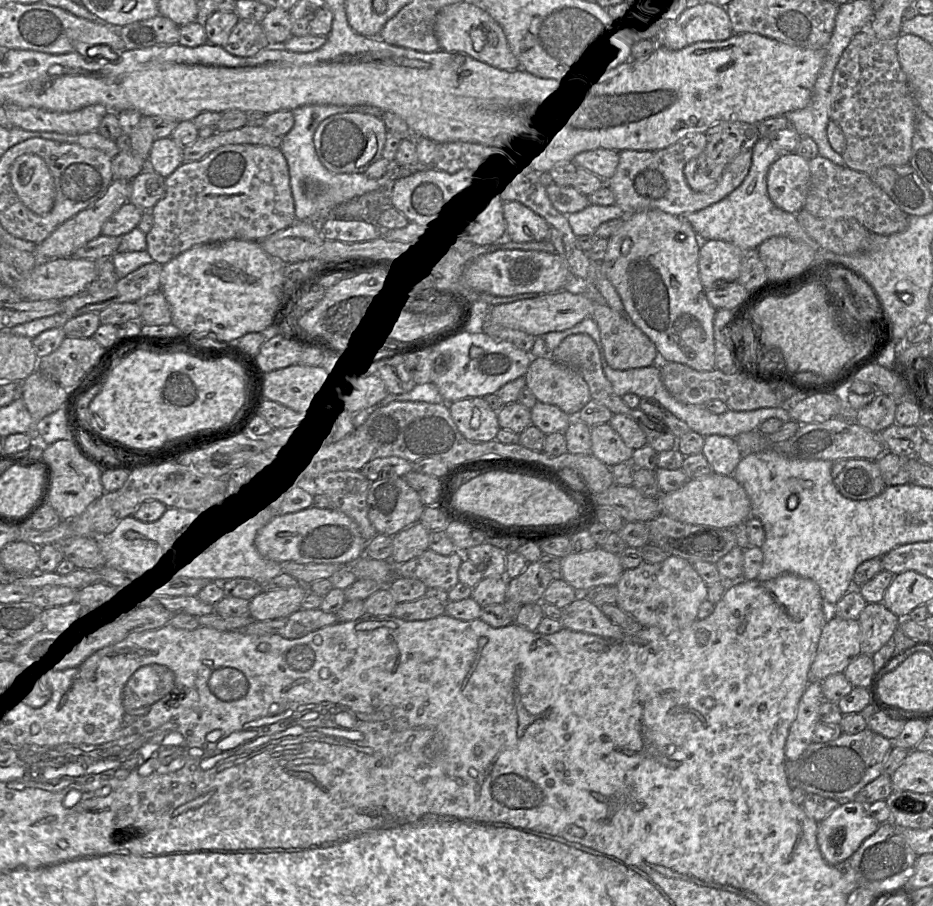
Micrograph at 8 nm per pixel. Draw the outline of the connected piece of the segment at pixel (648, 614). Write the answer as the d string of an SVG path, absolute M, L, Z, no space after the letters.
M670 555L659 563L643 561L636 568L625 569L615 586L616 604L623 611L643 627L656 626L662 632L679 630L694 622L708 591L708 586L692 563L676 555Z

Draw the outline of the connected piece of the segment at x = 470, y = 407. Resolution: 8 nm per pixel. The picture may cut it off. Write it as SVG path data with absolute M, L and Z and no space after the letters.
M483 397L457 400L448 404L450 415L460 433L471 442L487 442L496 439L500 429L497 412L492 410Z

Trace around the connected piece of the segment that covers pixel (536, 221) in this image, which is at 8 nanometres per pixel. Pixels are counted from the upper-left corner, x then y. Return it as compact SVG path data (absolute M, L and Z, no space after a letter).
M503 201L506 232L515 243L549 240L549 226L545 219L517 201Z

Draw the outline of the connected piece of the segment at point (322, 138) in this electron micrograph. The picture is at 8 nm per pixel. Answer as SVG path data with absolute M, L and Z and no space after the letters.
M347 112L332 115L317 127L313 142L319 160L332 173L365 173L374 162L382 158L387 129L381 118L370 114Z

